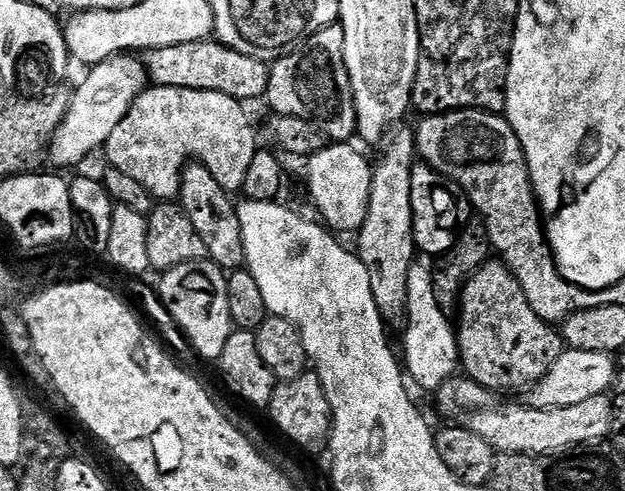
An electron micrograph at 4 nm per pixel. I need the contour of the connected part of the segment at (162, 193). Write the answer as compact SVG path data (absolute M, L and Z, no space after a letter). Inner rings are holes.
M163 85L147 87L139 93L128 115L120 119L116 131L112 131L105 143L104 154L110 160L109 168L124 171L124 175L144 183L150 194L162 203L170 203L177 198L178 189L182 186L182 170L191 162L208 167L208 171L216 175L216 183L220 183L220 187L224 187L231 195L237 194L244 179L248 179L248 167L252 167L252 159L260 148L260 142L254 138L254 125L246 109L243 102L220 91L177 89Z

